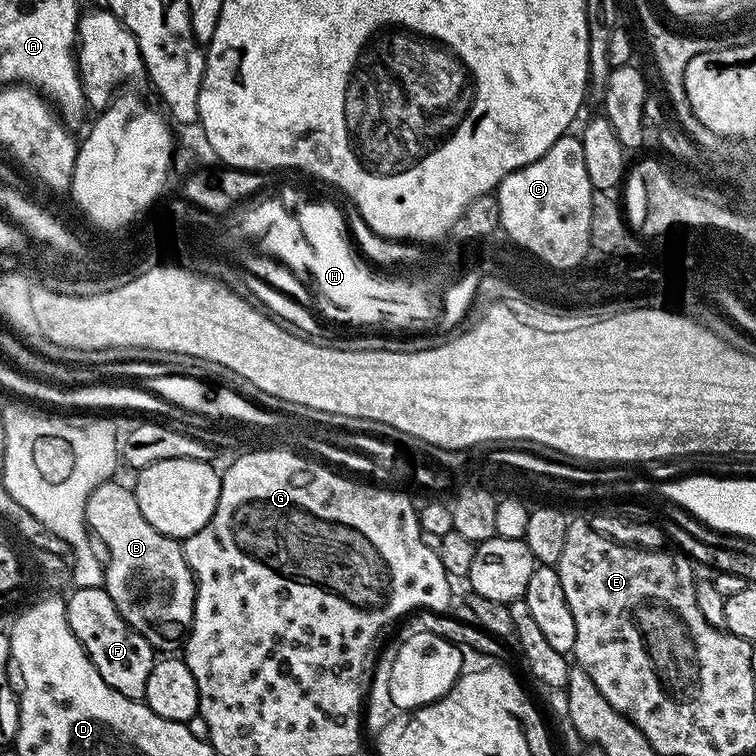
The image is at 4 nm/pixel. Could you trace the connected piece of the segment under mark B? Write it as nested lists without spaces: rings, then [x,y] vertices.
[[[109,482],[100,484],[88,496],[84,507],[84,519],[95,536],[103,540],[110,552],[110,560],[104,569],[104,588],[114,598],[114,606],[118,606],[118,614],[122,614],[124,621],[146,642],[150,642],[153,649],[168,648],[171,644],[179,645],[188,635],[194,618],[194,602],[196,601],[196,578],[184,557],[184,546],[181,541],[172,536],[162,534],[146,522],[140,513],[136,501],[136,493],[124,484]]]

